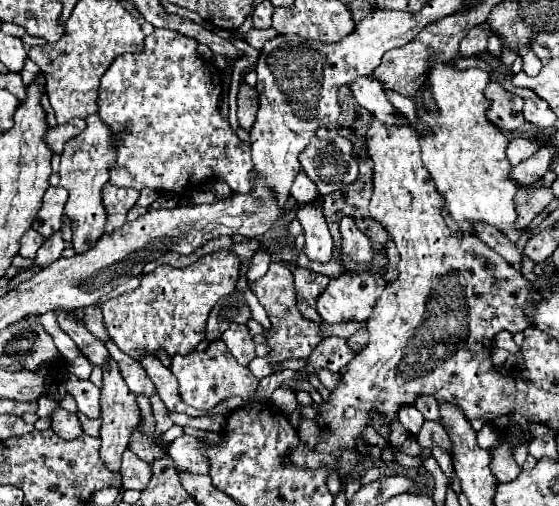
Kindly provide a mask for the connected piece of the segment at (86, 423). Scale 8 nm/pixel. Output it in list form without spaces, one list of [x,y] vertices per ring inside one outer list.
[[[77,412],[77,416],[79,416],[81,426],[83,426],[83,432],[85,432],[87,436],[99,436],[99,426],[101,426],[99,420],[89,420],[89,418],[85,418],[85,416],[79,414],[79,412]]]

